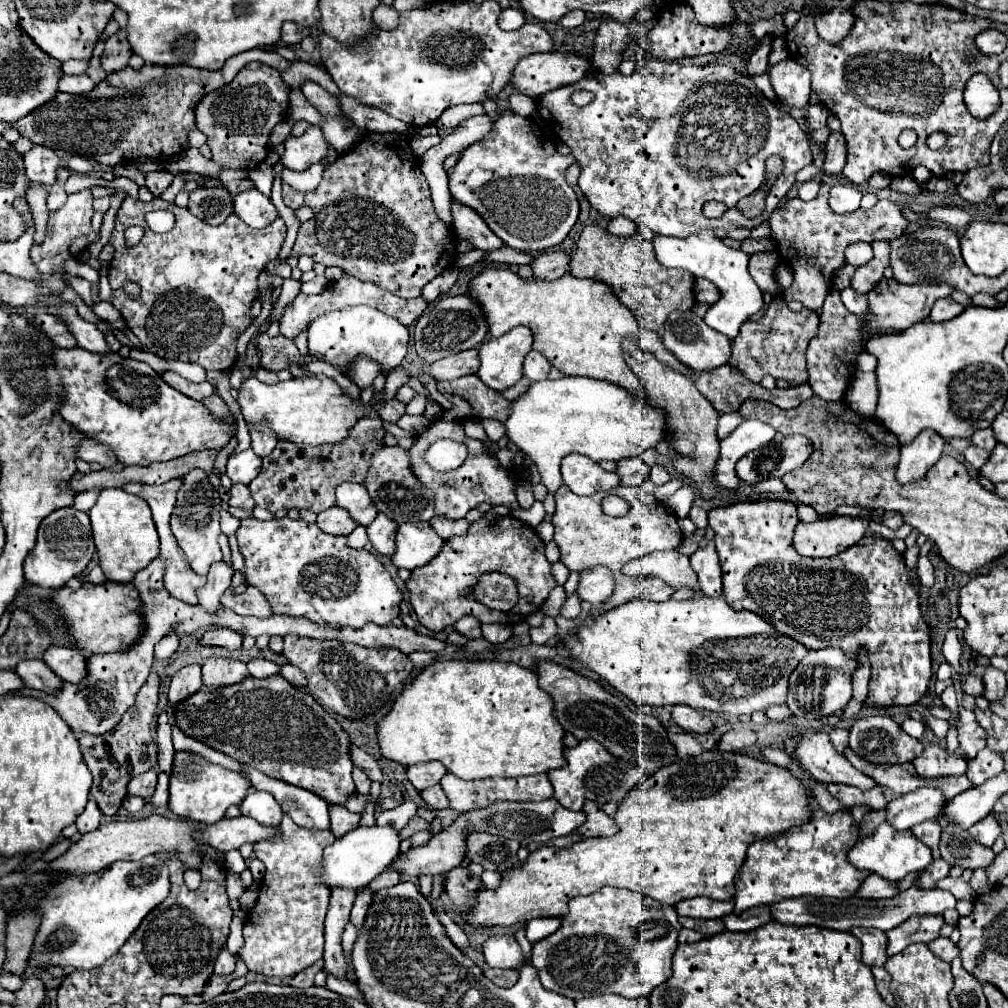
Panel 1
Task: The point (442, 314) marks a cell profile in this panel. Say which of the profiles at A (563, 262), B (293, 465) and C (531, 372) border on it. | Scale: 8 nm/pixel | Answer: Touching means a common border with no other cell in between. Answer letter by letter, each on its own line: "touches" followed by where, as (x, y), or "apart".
A: apart
B: apart
C: apart

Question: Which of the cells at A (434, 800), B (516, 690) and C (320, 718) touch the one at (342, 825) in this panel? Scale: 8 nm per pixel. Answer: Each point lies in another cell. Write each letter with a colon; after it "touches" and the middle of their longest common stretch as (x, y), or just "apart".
A: apart
B: apart
C: touches (336, 803)

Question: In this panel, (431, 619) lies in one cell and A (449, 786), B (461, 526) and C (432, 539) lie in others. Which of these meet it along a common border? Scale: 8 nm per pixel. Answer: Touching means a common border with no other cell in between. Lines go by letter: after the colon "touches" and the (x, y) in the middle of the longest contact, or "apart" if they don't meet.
A: apart
B: touches (459, 534)
C: touches (430, 559)

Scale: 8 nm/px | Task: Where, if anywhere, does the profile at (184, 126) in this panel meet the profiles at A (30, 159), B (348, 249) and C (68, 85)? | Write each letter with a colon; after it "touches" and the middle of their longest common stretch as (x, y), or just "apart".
A: touches (45, 146)
B: touches (388, 131)
C: touches (77, 93)

